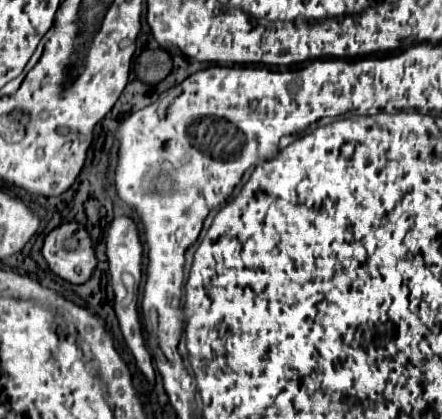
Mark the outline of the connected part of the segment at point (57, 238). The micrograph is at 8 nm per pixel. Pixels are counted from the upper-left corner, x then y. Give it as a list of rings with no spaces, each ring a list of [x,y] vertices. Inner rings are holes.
[[[75,222],[51,230],[43,240],[41,256],[59,278],[71,284],[87,282],[97,266],[93,240]]]

